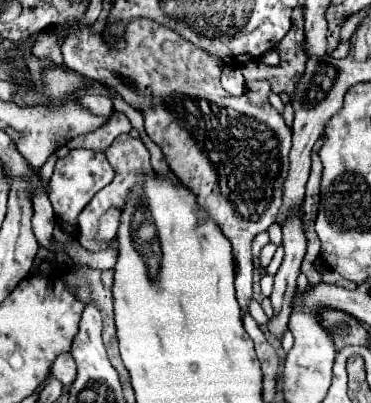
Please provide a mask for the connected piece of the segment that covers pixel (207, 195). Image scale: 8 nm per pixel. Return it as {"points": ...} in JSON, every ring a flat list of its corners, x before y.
{"points":[[73,18,75,22,81,24,81,28,77,30,69,30,67,36,63,38,63,62,69,70,73,70,75,74,81,74,85,78,91,78,91,80,97,80,101,82,107,90,111,92,117,92,123,96,123,100,127,104,131,104,133,108,137,108,141,114,143,114,143,120,145,120,145,132,147,136,163,150,165,154,165,160,169,164,169,168,173,170,173,174,177,174,177,178,181,182,185,182,185,186,191,188,191,192,195,194,197,198,197,204,201,210,205,210,213,220,215,224,221,228,221,232,225,234,225,238,231,242,233,246,233,260,235,260,235,290,237,290,237,301,241,310,247,312,249,308,249,302,251,302,251,276,253,276,253,262,251,262,251,240,267,230,275,220,277,220,277,214,279,214,279,208,283,204,283,182,285,182,285,176,289,174,289,150,291,150,291,128,283,122,283,116,273,108,273,106,263,106,263,108,257,108,253,104,249,104,247,96,241,96,241,98,233,98,229,96,223,86,219,84,219,78,221,78,221,71,224,64,219,64,219,58,211,58,209,54,203,54,199,48,193,48,191,42,183,40,179,34,175,34,173,30,167,30,167,26,159,26,157,22,149,22,147,18,135,18,127,30,125,30,125,38,119,40,117,44,107,44,103,38,101,38,101,32,91,32,91,26,93,24,87,24,85,18]]}

